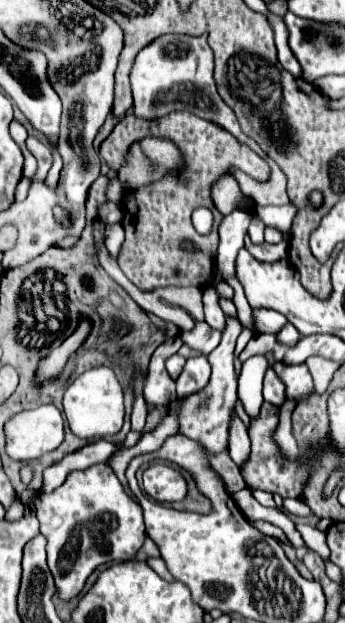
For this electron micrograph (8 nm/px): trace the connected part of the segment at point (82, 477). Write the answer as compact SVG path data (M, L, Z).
M107 464L71 472L59 488L39 494L35 512L41 522L41 534L47 538L47 566L53 574L57 596L63 602L79 596L97 566L131 560L145 540L141 508L125 494Z

